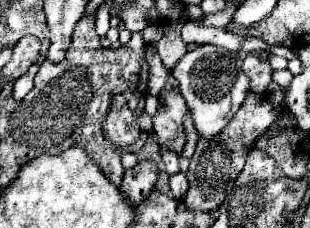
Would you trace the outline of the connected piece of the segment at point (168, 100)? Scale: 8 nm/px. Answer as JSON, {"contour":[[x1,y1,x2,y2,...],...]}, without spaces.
{"contour":[[170,77,170,81,166,83,166,87,160,95,160,111,154,117,154,131,158,135,160,145,166,145,168,149,172,149,176,153,180,153,186,143,186,135,182,133,184,115,186,115,184,97,178,91,178,81,174,77]]}

